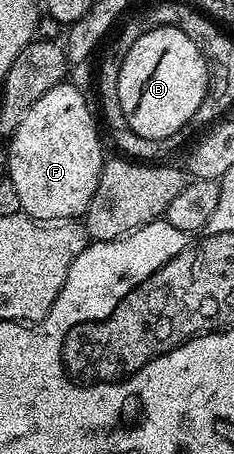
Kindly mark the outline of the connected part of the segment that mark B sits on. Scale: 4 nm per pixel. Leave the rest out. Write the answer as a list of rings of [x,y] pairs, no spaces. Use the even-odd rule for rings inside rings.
[[[155,26],[150,29],[128,48],[123,62],[118,63],[119,78],[113,94],[115,98],[119,97],[119,110],[134,137],[168,140],[186,122],[190,123],[197,108],[201,108],[204,96],[209,93],[209,67],[197,44],[193,44],[193,40],[185,36],[185,32],[175,26]]]

